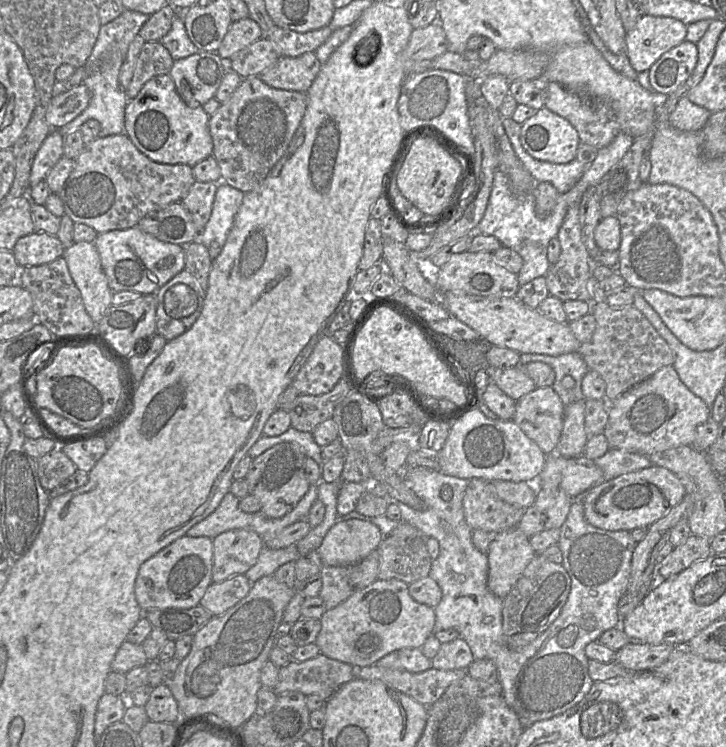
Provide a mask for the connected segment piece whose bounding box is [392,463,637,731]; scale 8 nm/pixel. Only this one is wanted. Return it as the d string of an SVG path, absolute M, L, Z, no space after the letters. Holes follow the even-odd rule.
M405 467L401 472L405 484L422 499L425 509L415 510L408 505L394 502L400 509L402 520L415 526L424 538L435 538L439 542L440 552L432 561L429 577L440 586L442 599L434 608L436 620L433 633L454 629L459 638L470 647L476 660L492 660L499 672L499 682L502 685L502 696L507 705L516 713L523 731L535 722L560 715L578 704L589 693L594 681L589 676L589 659L585 654L586 646L598 641L607 630L620 626L618 614L619 600L627 593L633 553L637 543L628 531L607 531L592 526L585 518L584 494L573 498L569 514L560 528L560 538L557 543L562 551L562 565L571 578L571 590L559 617L552 625L532 643L519 651L510 650L505 642L502 630L503 600L494 595L488 588L488 558L487 554L475 548L472 542L473 530L466 522L463 508L463 497L469 483L461 479L444 475L426 467ZM444 485L452 488L452 498L449 502L441 498Z

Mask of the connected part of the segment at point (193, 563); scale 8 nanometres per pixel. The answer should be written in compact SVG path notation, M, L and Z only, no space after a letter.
M188 535L182 536L172 542L167 547L160 550L157 554L146 560L139 568L138 575L135 581L135 595L137 602L142 608L142 616L144 611L149 609L159 609L159 608L192 608L199 605L204 593L212 581L212 567L213 567L213 541L209 537L189 537Z

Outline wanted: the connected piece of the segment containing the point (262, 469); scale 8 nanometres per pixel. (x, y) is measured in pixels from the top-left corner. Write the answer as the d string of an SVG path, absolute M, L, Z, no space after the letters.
M282 442L253 459L244 479L248 484L249 493L260 502L260 513L265 517L273 519L283 517L297 505L308 491L311 484L303 470L305 457L306 455L298 443Z

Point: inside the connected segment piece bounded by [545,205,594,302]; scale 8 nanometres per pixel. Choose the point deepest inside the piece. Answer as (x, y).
(567, 279)

